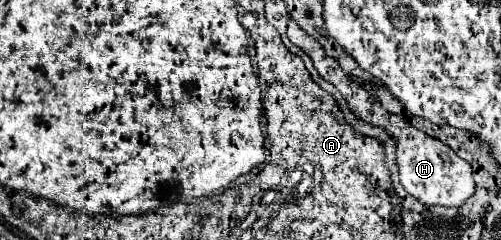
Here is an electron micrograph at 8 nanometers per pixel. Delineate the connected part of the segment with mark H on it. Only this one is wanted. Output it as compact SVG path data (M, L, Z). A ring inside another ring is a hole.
M292 19L288 23L288 37L290 37L290 41L296 47L300 47L312 59L312 63L314 63L316 71L320 73L320 77L326 79L326 81L330 81L342 93L342 97L350 105L350 111L358 119L370 123L372 127L378 127L378 129L384 129L384 131L390 133L390 137L396 141L396 163L398 163L400 183L402 183L402 187L414 199L420 199L424 205L460 207L466 199L470 199L474 195L472 167L464 159L460 159L448 145L444 145L436 137L430 137L430 135L414 129L402 117L384 111L382 105L380 105L380 101L378 101L378 97L374 97L372 93L368 93L366 89L362 89L360 85L356 85L354 81L350 81L350 77L340 69L338 61L332 59L332 57L328 57L326 51L322 49L322 45L314 37L310 37L308 33L304 33Z

